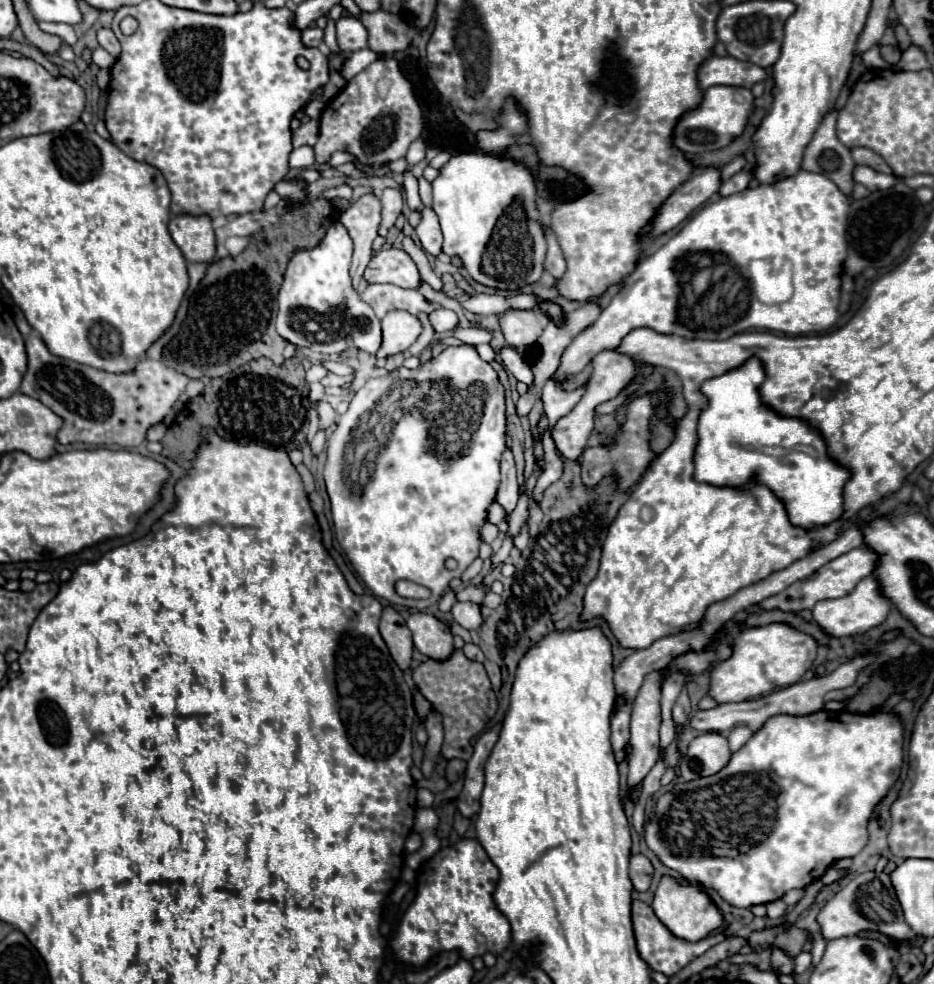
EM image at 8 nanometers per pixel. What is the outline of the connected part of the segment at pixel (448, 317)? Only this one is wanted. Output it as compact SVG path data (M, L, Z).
M435 309L431 315L429 315L429 321L433 325L433 329L437 333L445 333L445 331L453 331L459 323L457 315L449 309Z

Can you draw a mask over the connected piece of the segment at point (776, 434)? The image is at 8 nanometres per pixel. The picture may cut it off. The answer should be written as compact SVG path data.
M753 357L745 365L703 383L701 391L709 399L709 405L701 413L697 425L699 443L695 449L695 481L703 481L717 487L737 487L747 483L755 475L759 483L767 485L785 503L793 525L805 529L827 525L835 521L843 511L843 485L849 479L849 471L827 457L823 437L805 421L779 417L775 411L761 403L759 385L763 383L763 379L763 367Z

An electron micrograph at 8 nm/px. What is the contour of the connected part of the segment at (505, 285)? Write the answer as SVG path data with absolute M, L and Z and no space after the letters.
M507 101L503 113L499 115L501 129L477 133L479 153L461 153L451 157L451 161L441 169L441 175L433 181L433 211L439 217L443 231L443 253L459 257L463 267L473 277L473 281L501 291L515 291L529 283L539 281L543 273L543 259L547 243L541 231L541 217L535 207L535 183L531 173L513 161L501 159L503 151L513 145L515 133L525 133L527 117L515 109L513 101Z

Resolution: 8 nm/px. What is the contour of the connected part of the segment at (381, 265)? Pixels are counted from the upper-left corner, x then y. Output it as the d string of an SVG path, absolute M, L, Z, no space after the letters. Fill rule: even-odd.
M383 249L375 253L363 275L369 283L391 283L405 289L415 289L421 281L419 271L403 249Z

